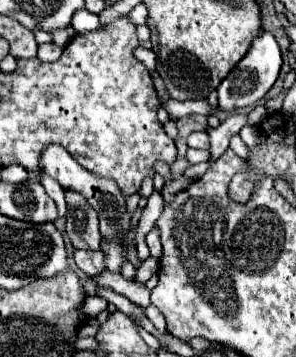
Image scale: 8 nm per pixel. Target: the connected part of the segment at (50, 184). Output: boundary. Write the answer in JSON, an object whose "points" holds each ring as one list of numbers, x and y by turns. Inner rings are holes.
{"points":[[42,174,40,182,42,182,42,186,46,188,46,192,54,198,60,216,64,216,64,214,66,214,66,200,64,200,64,190,62,190,62,186,60,186,54,178,50,178,50,176,46,176,46,174]]}

